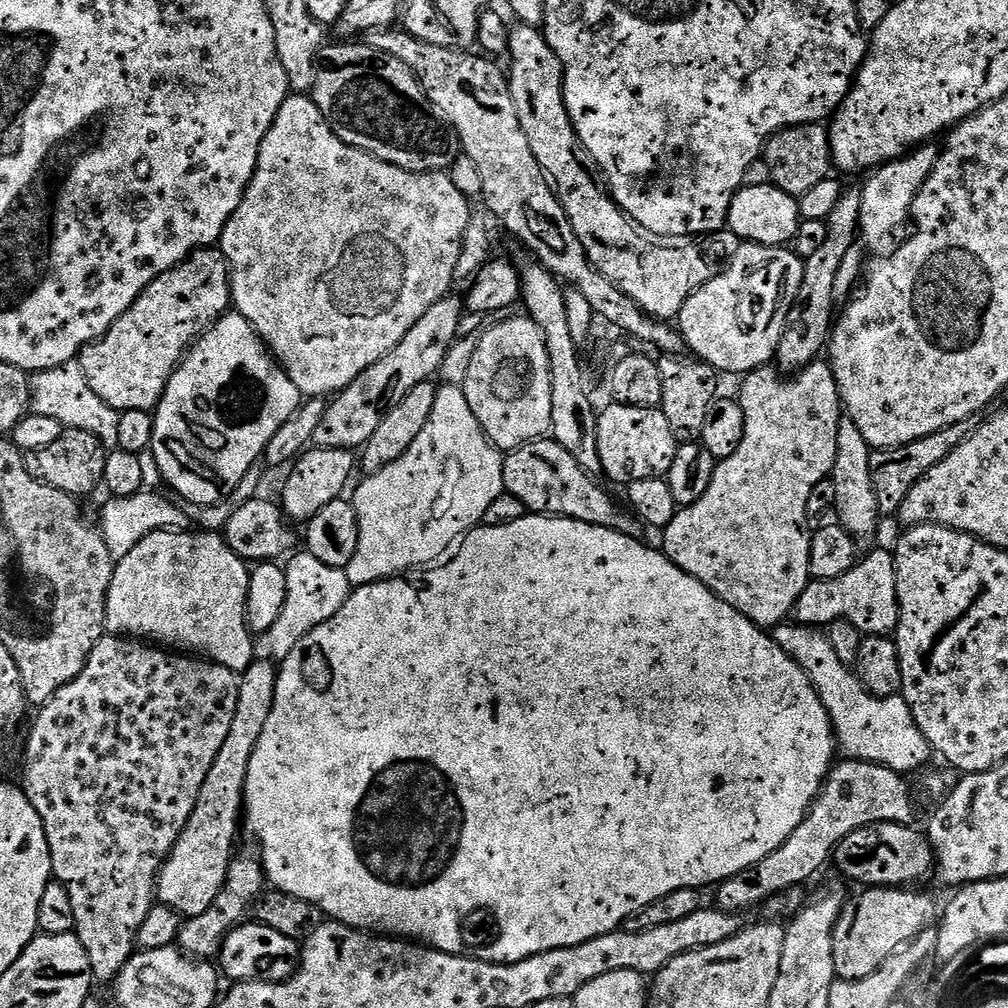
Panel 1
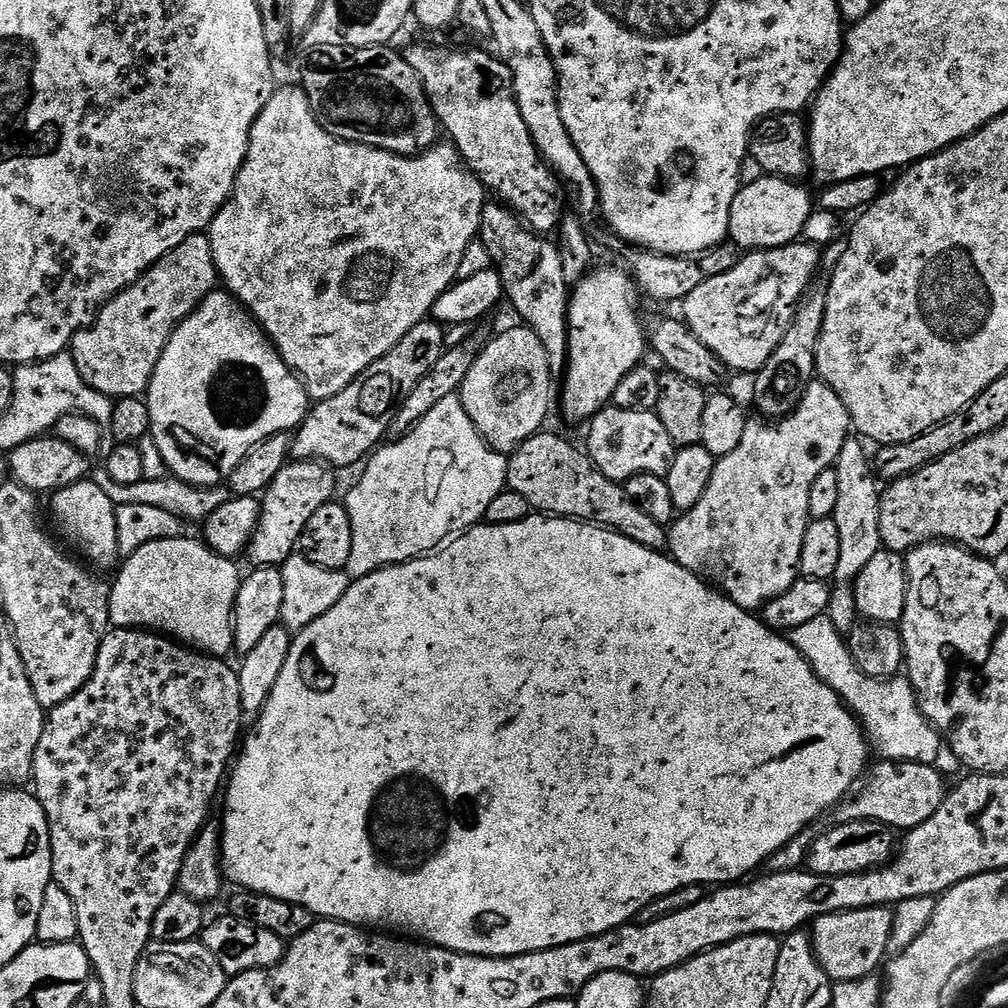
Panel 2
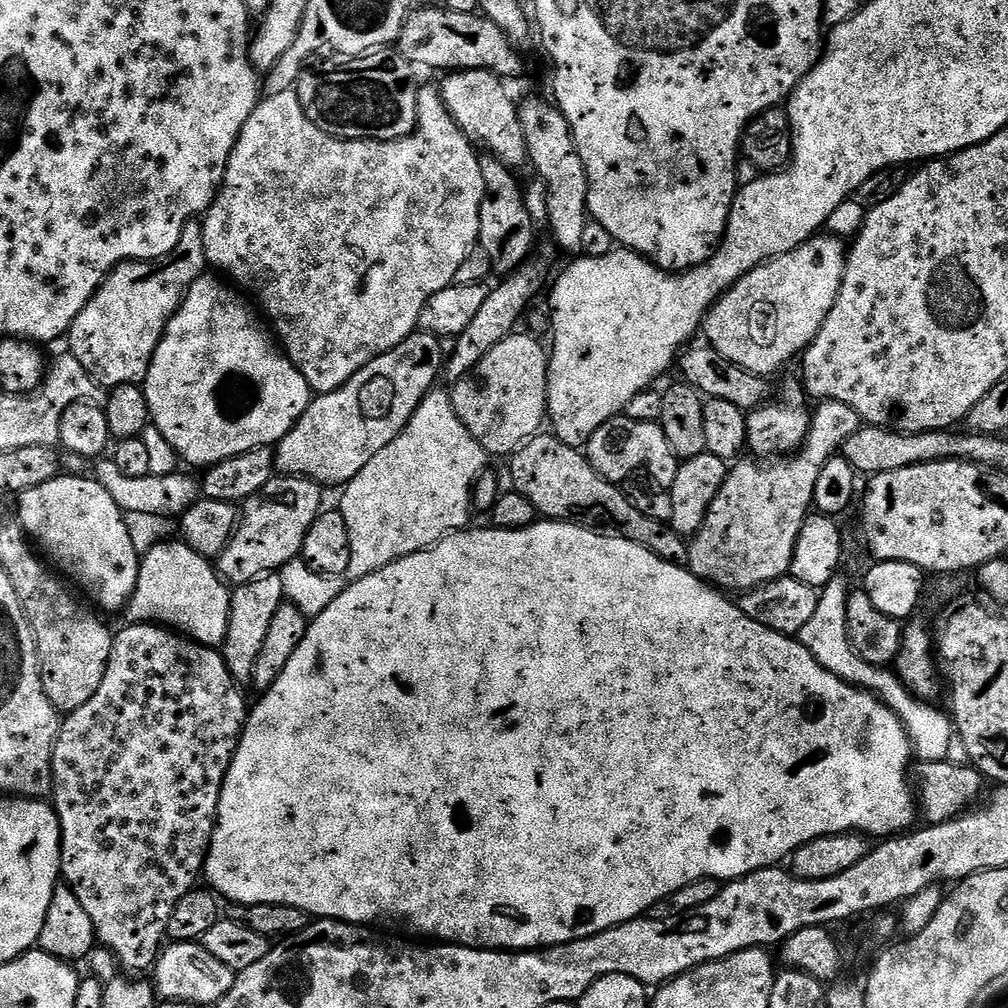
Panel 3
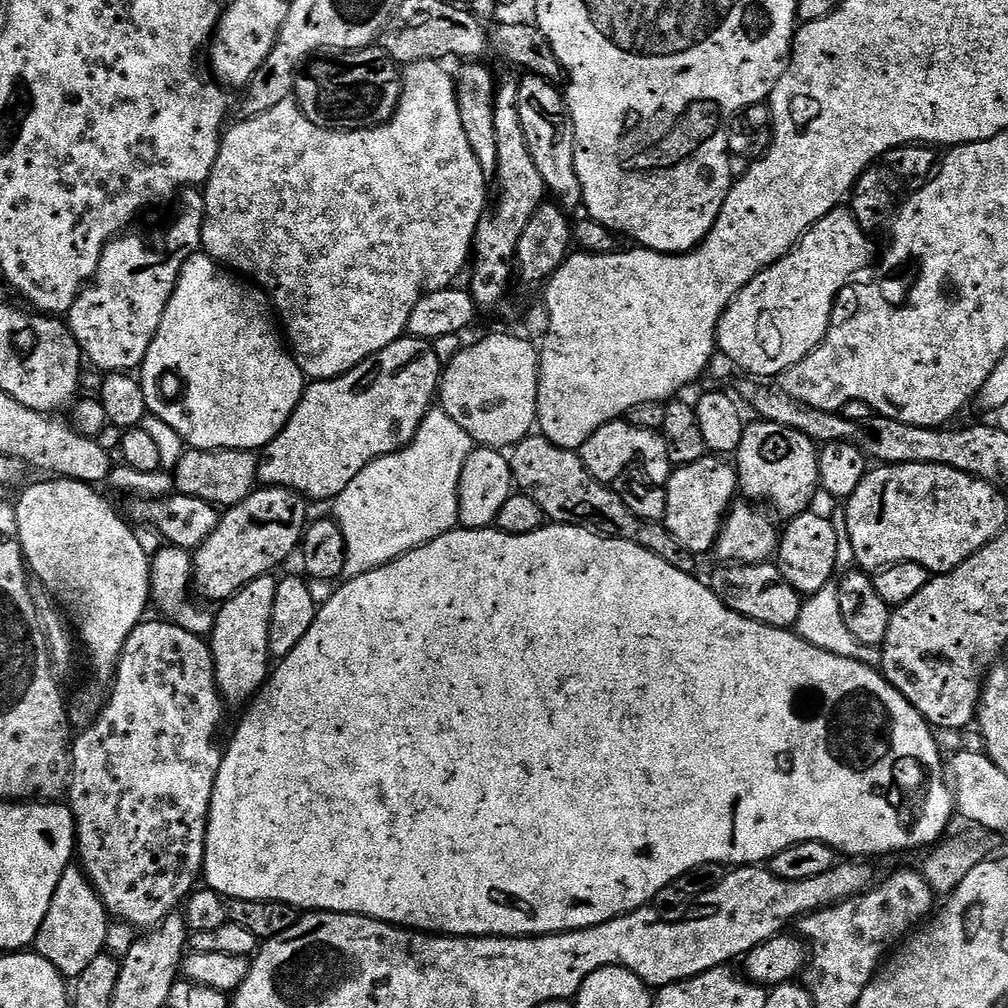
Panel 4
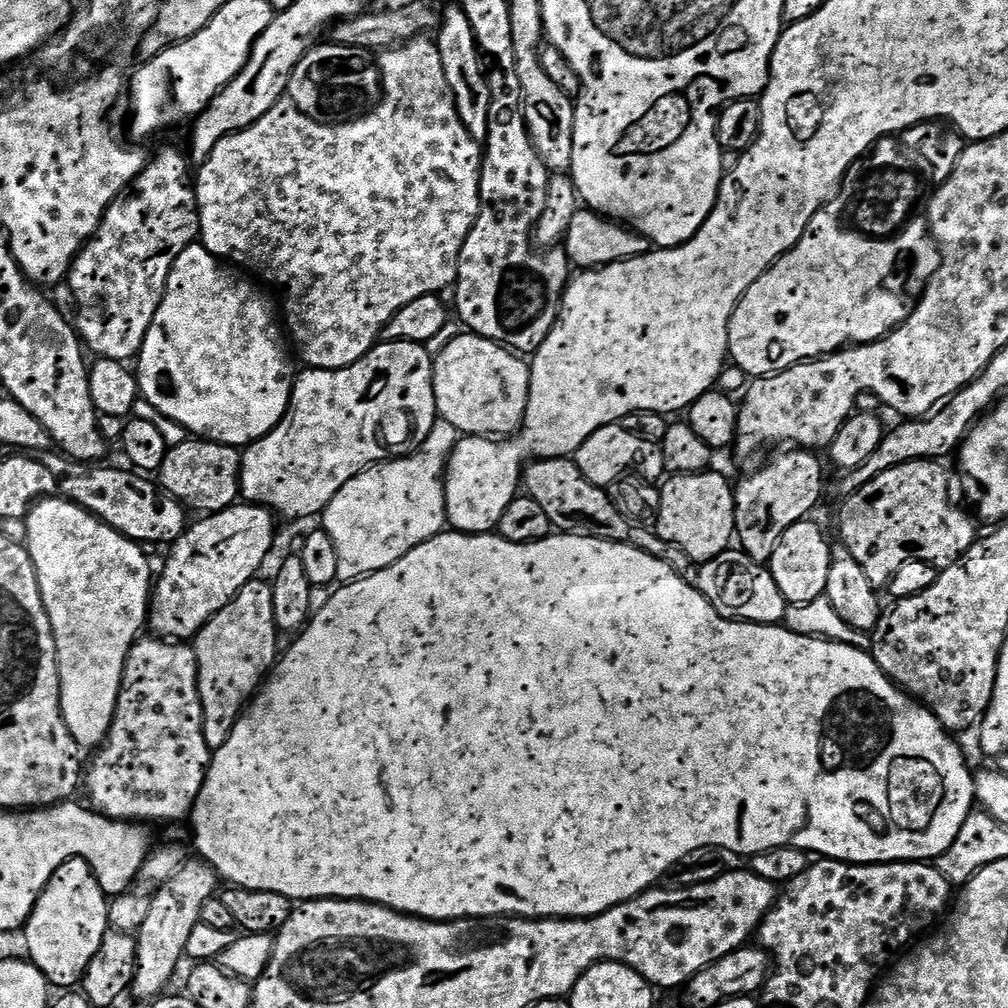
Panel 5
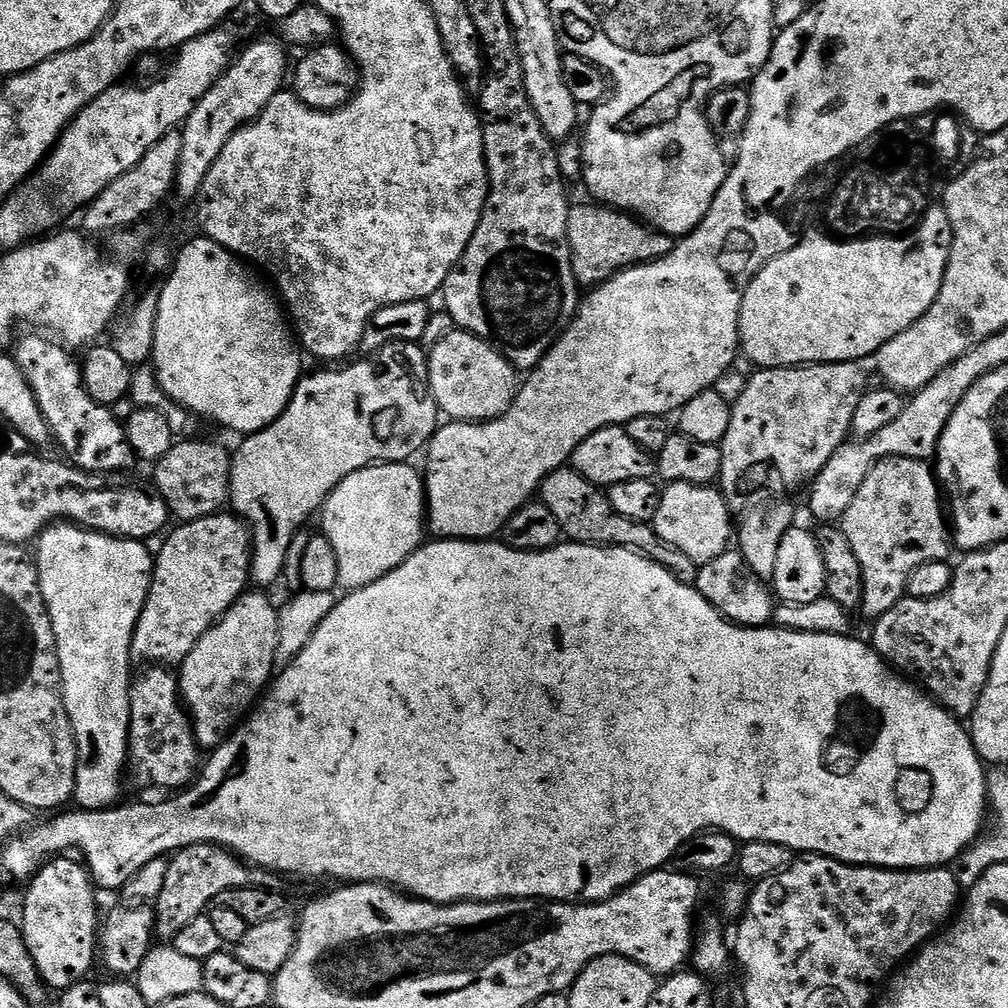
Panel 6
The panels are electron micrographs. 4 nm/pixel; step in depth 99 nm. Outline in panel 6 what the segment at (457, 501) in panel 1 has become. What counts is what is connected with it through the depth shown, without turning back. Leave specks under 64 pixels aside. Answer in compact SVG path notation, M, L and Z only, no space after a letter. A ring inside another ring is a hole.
M408 462L402 464L372 464L369 468L363 468L354 474L350 474L328 495L328 501L324 503L322 509L322 517L324 516L322 534L330 542L330 546L334 546L334 554L338 554L338 578L340 579L339 587L341 589L355 590L370 586L370 582L378 582L378 578L382 578L398 566L402 566L402 562L406 562L406 558L410 558L416 553L416 549L421 547L422 541L425 539L425 537L423 538L424 532L426 536L426 493L424 490L424 476L421 473L416 473L411 468L412 466Z

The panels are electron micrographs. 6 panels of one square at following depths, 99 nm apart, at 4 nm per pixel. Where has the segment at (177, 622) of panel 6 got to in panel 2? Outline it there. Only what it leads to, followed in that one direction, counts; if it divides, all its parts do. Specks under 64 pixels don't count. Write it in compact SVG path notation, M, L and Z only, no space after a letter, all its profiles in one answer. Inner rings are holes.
M319 460L289 462L274 478L267 492L260 500L260 517L252 540L248 543L246 556L258 568L279 568L294 555L300 547L302 530L306 522L321 506L333 503L336 492L336 476L329 465Z

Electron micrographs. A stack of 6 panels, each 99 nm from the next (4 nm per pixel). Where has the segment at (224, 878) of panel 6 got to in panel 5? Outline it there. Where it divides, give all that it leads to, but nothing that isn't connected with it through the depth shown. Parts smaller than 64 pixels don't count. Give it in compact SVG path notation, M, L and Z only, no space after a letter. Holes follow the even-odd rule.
M199 858L185 859L184 864L164 884L155 889L150 896L150 911L140 931L135 933L138 946L136 976L132 979L131 995L140 1000L152 1002L165 991L164 987L172 980L180 960L185 959L186 941L189 940L194 926L200 923L202 906L217 895L218 877L215 870Z

